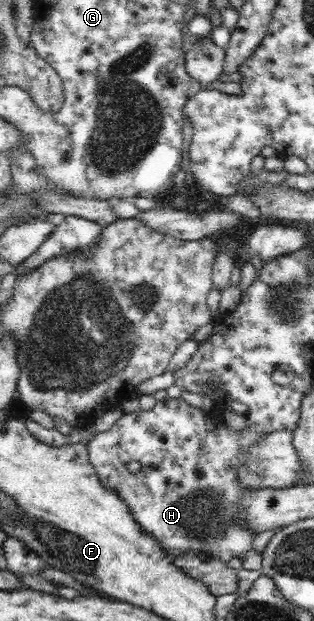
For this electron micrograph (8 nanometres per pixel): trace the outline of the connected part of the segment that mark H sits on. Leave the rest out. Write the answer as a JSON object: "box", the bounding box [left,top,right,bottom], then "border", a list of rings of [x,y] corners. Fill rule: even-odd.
{"box":[90,397,263,561],"border":[[[167,397],[165,399],[165,401],[156,401],[155,407],[153,407],[153,409],[151,409],[151,411],[139,410],[139,411],[133,411],[133,412],[123,414],[121,416],[121,419],[118,421],[118,423],[115,426],[113,426],[111,429],[108,429],[105,433],[100,433],[99,435],[96,435],[90,441],[90,458],[91,458],[91,463],[95,466],[95,469],[97,470],[97,473],[99,474],[99,477],[101,478],[101,481],[109,489],[114,489],[119,494],[119,497],[122,497],[123,499],[125,499],[125,501],[127,501],[127,503],[129,504],[129,507],[132,509],[132,512],[135,514],[137,521],[139,521],[139,523],[151,535],[153,535],[153,537],[156,537],[164,545],[164,547],[166,547],[167,550],[169,550],[170,548],[182,548],[184,551],[190,551],[191,553],[197,553],[197,551],[200,551],[202,549],[202,551],[204,551],[205,553],[207,553],[207,551],[208,551],[209,553],[212,553],[213,555],[216,555],[217,557],[223,558],[223,561],[229,561],[232,557],[235,557],[235,556],[237,556],[239,558],[245,557],[245,553],[247,553],[247,551],[249,551],[249,549],[252,548],[251,543],[252,543],[252,540],[254,539],[254,535],[251,534],[251,532],[247,532],[247,530],[239,530],[239,528],[235,528],[235,526],[233,526],[233,521],[235,521],[235,501],[237,501],[237,495],[239,495],[239,493],[241,493],[241,491],[243,490],[243,489],[239,488],[239,486],[237,486],[237,484],[235,484],[235,470],[233,470],[233,461],[237,457],[237,451],[239,451],[239,449],[241,449],[241,447],[243,447],[243,445],[249,445],[249,443],[253,443],[253,441],[255,441],[255,439],[258,436],[263,436],[263,435],[256,434],[255,432],[249,430],[247,427],[242,429],[240,432],[236,432],[233,430],[229,430],[229,428],[227,428],[226,425],[221,426],[219,423],[215,423],[215,419],[207,419],[207,421],[205,421],[205,413],[203,413],[203,411],[201,411],[201,409],[194,408],[190,404],[187,404],[187,402],[184,402],[181,398],[170,399]],[[131,460],[137,460],[142,465],[142,469],[137,475],[132,475],[127,471],[127,463],[129,463],[129,461],[131,461]]]}

